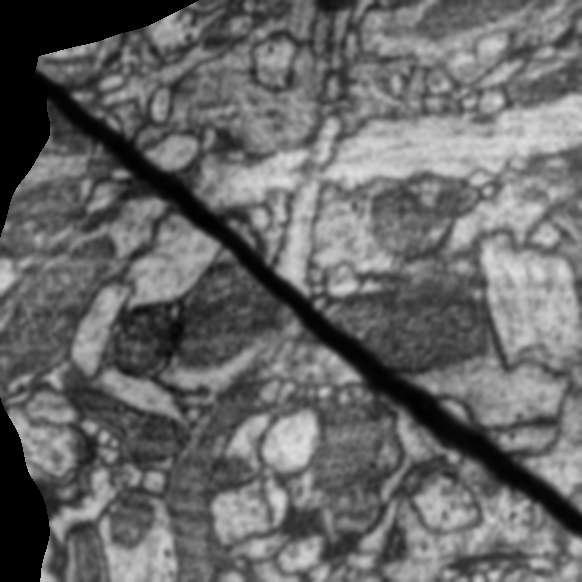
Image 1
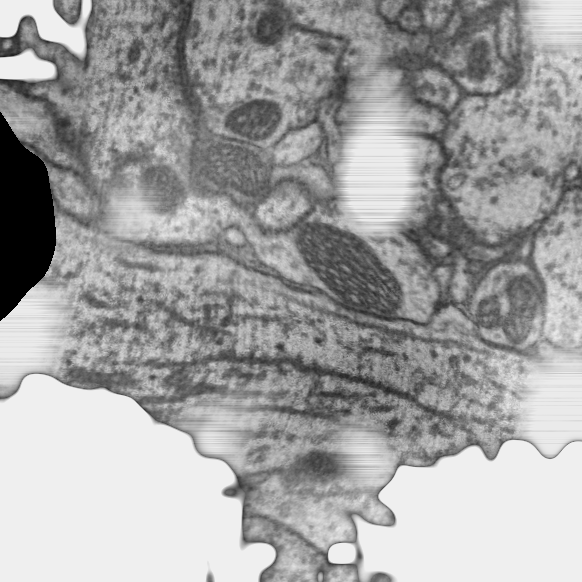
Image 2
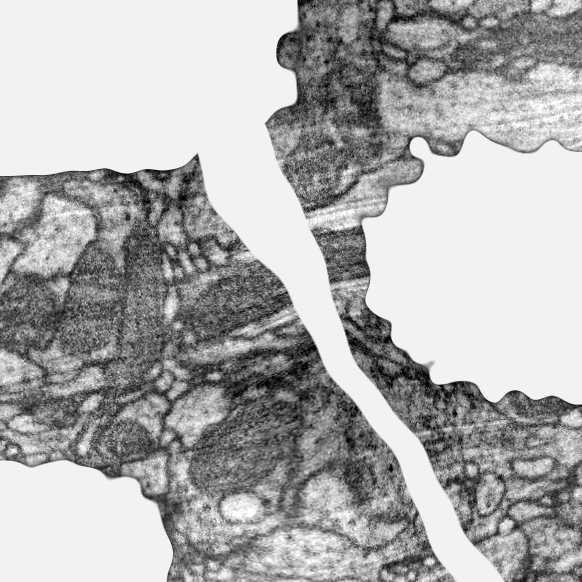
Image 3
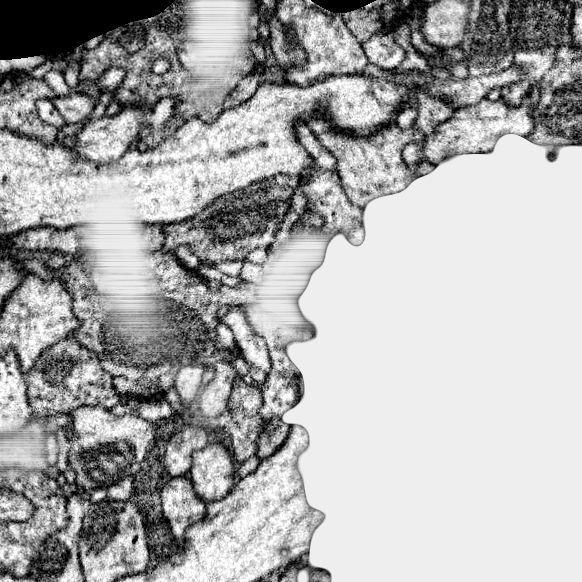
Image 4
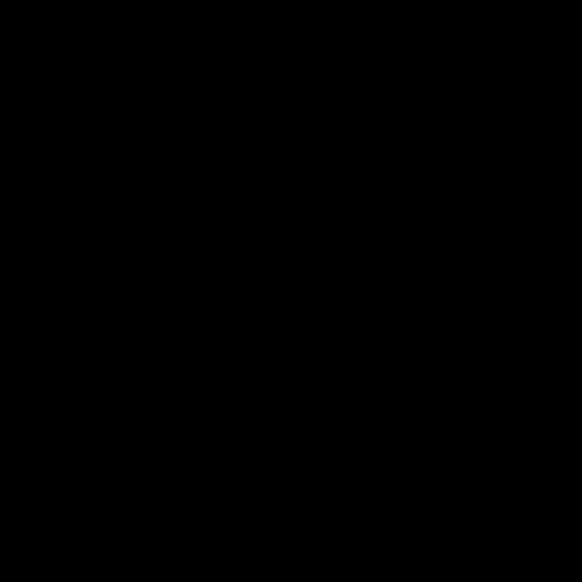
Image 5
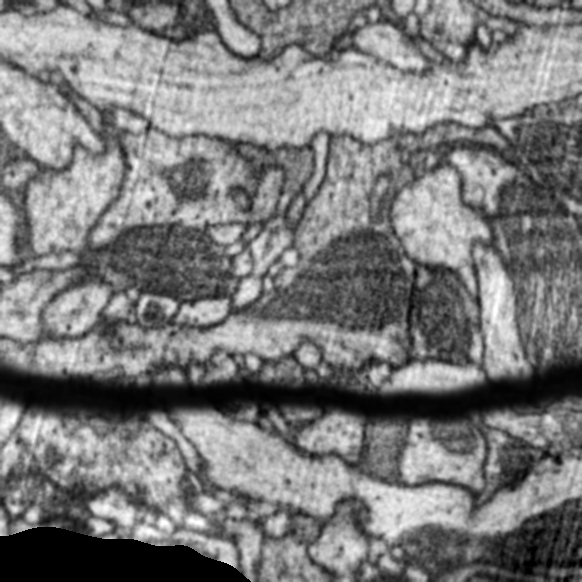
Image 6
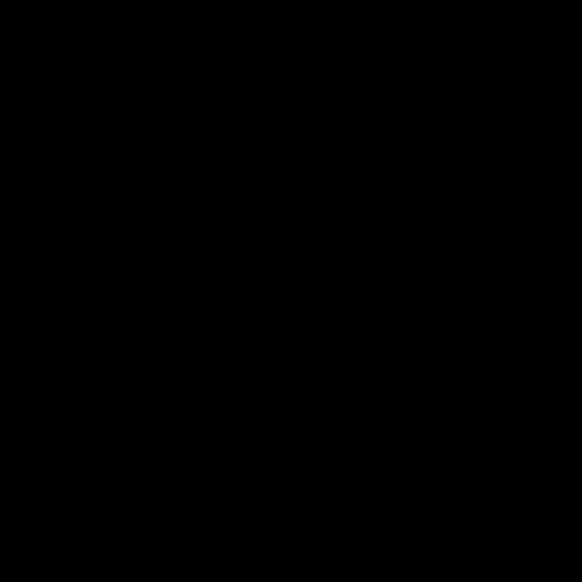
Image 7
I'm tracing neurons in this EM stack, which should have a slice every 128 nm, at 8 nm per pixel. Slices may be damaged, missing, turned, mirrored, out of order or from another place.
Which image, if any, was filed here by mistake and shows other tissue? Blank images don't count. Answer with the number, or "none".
2

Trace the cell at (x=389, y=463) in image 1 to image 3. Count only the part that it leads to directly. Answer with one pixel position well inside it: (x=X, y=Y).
(x=238, y=456)

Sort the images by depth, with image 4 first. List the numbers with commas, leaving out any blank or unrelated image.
4, 6, 1, 3

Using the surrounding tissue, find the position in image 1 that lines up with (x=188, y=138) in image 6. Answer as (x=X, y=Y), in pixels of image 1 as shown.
(x=411, y=186)

